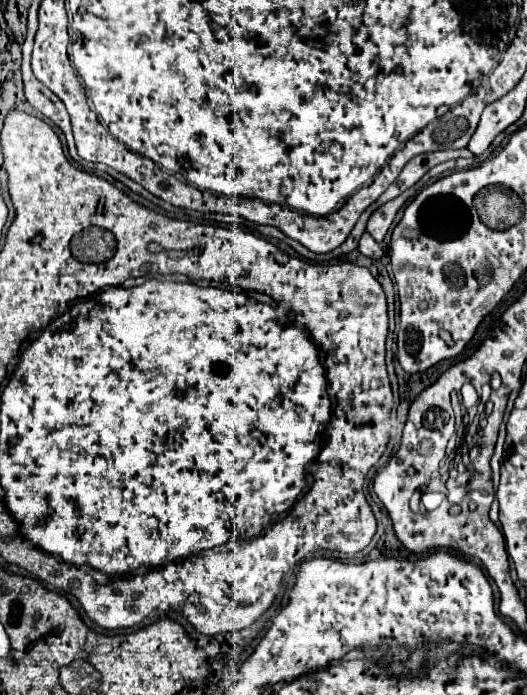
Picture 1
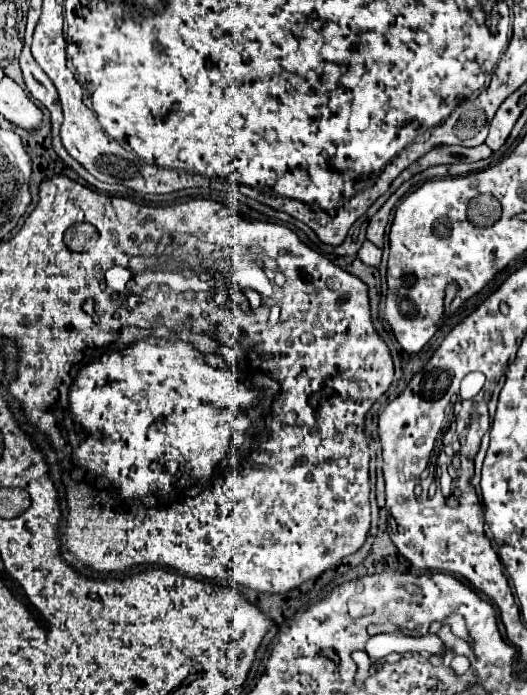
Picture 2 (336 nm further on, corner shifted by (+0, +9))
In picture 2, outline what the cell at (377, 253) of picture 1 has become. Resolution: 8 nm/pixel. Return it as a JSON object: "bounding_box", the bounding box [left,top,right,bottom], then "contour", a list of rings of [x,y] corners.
{"bounding_box":[358,241,382,267],"contour":[[[364,241],[362,247],[360,247],[360,251],[358,251],[358,257],[360,257],[364,263],[368,263],[370,267],[378,267],[378,265],[380,265],[380,259],[382,259],[382,249],[376,247],[376,245],[370,243],[370,241]]]}

